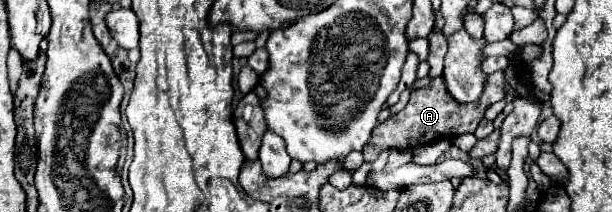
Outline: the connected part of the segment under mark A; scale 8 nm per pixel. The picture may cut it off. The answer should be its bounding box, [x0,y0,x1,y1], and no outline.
[362,71,506,163]

